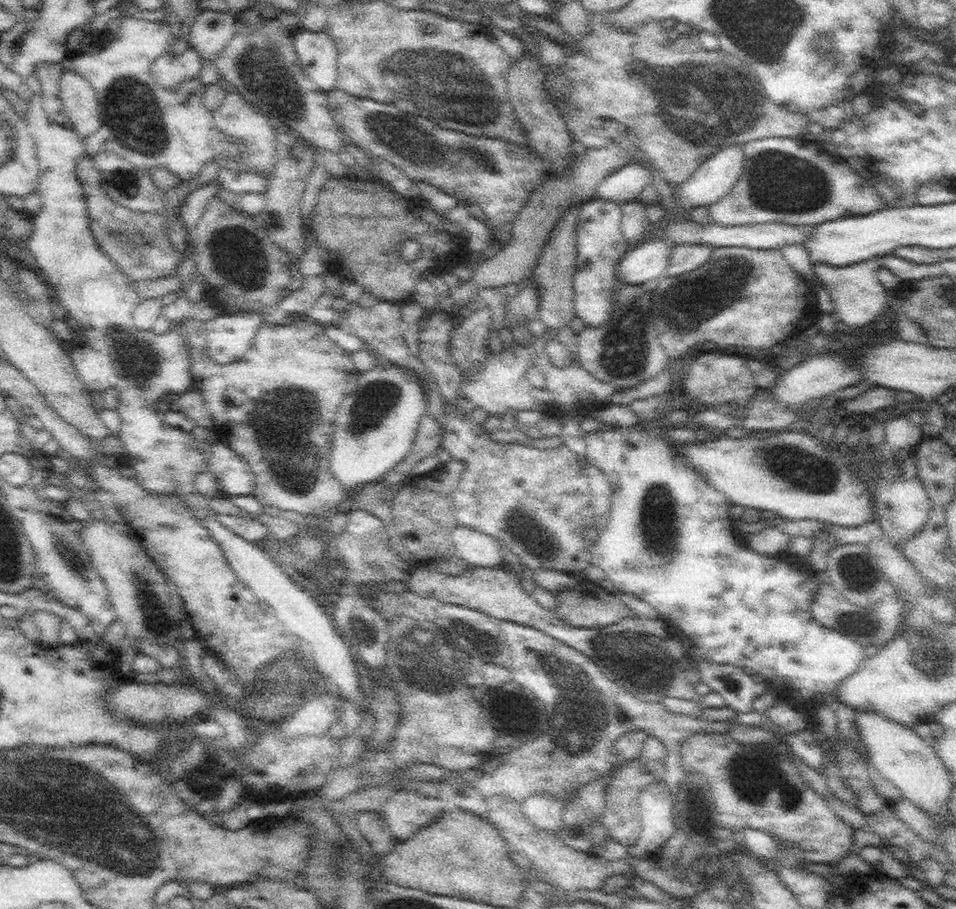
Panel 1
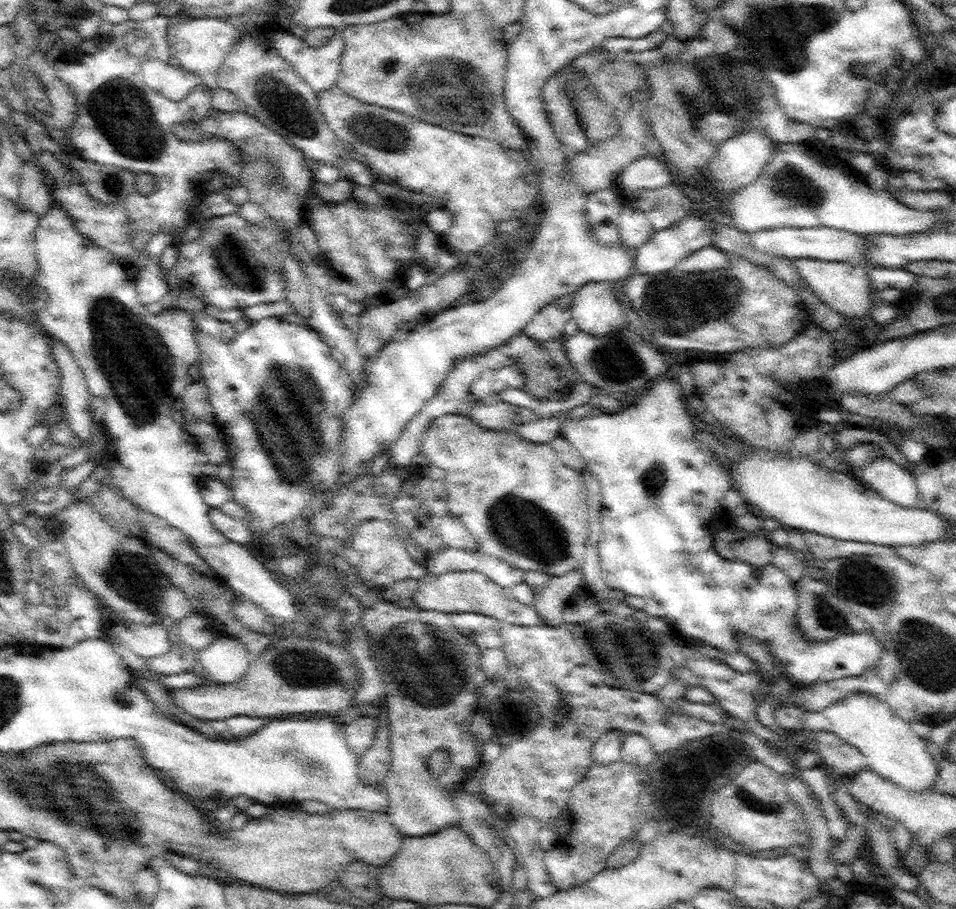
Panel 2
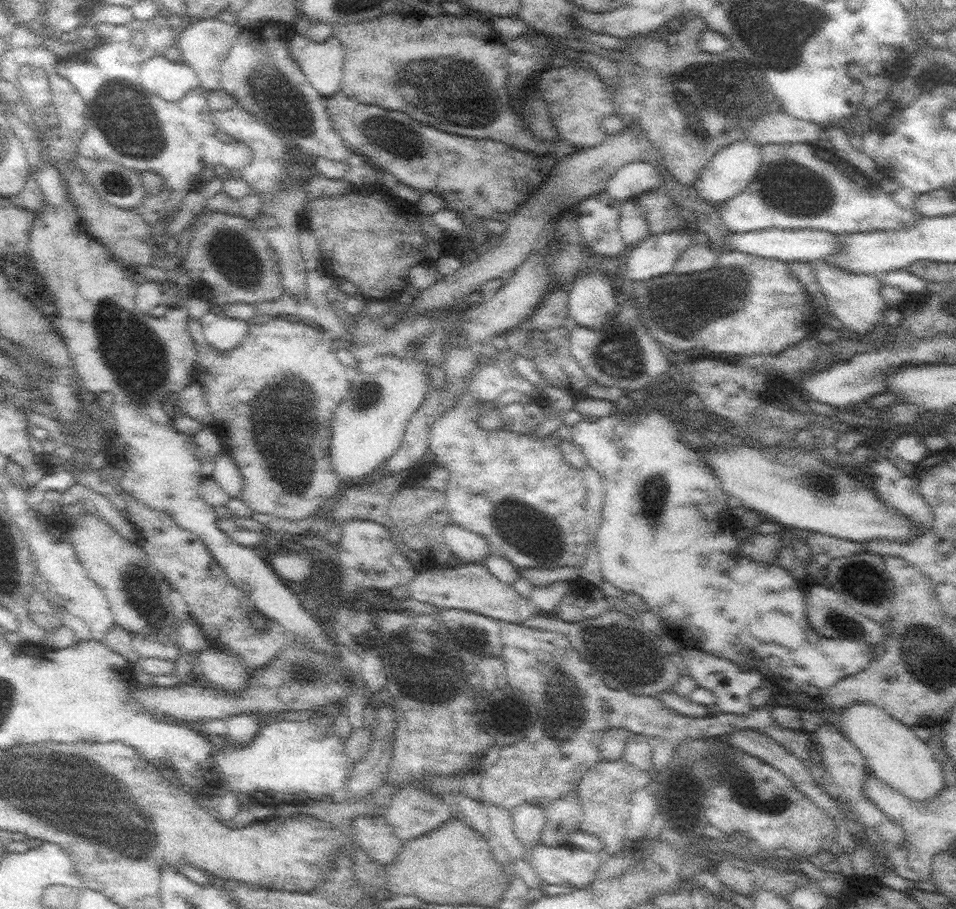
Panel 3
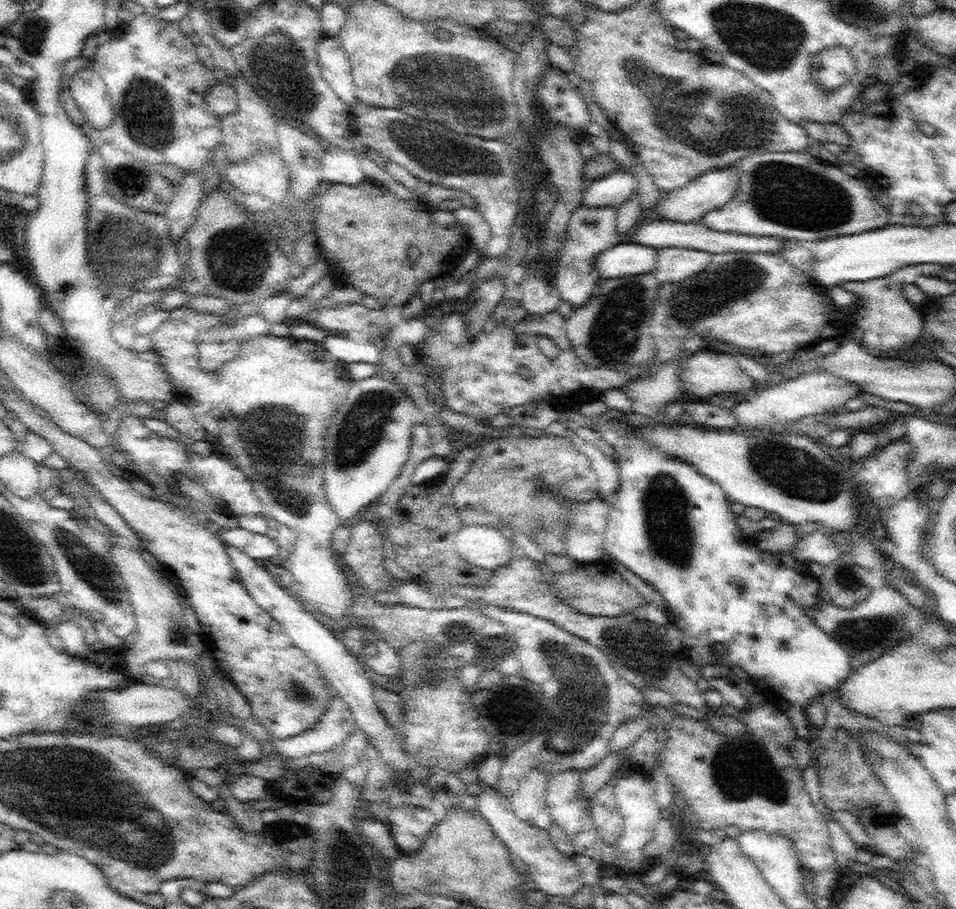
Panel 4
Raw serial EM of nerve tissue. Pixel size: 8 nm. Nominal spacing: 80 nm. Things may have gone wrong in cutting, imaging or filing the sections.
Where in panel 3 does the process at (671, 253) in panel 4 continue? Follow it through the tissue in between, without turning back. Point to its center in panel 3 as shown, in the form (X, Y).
(698, 259)

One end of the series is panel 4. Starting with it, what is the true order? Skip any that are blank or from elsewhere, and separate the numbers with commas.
4, 1, 3, 2

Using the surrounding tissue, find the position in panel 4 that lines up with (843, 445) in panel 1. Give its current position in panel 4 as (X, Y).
(847, 455)

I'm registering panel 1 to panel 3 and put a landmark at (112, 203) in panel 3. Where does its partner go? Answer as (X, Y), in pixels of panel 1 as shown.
(116, 206)

